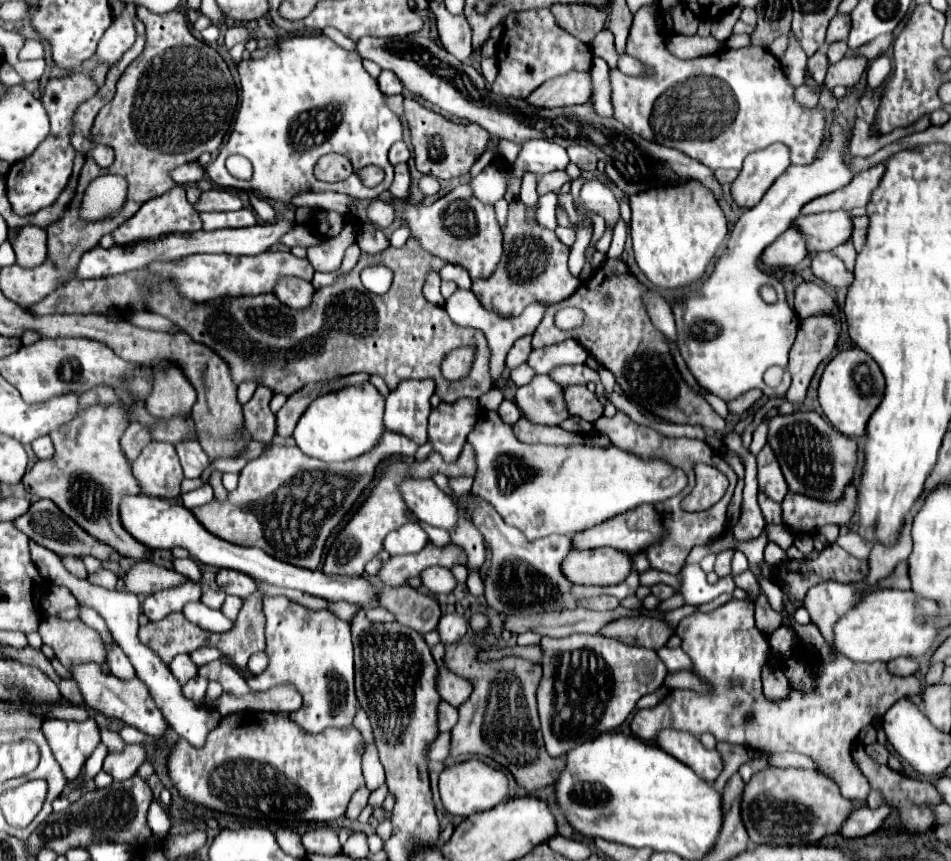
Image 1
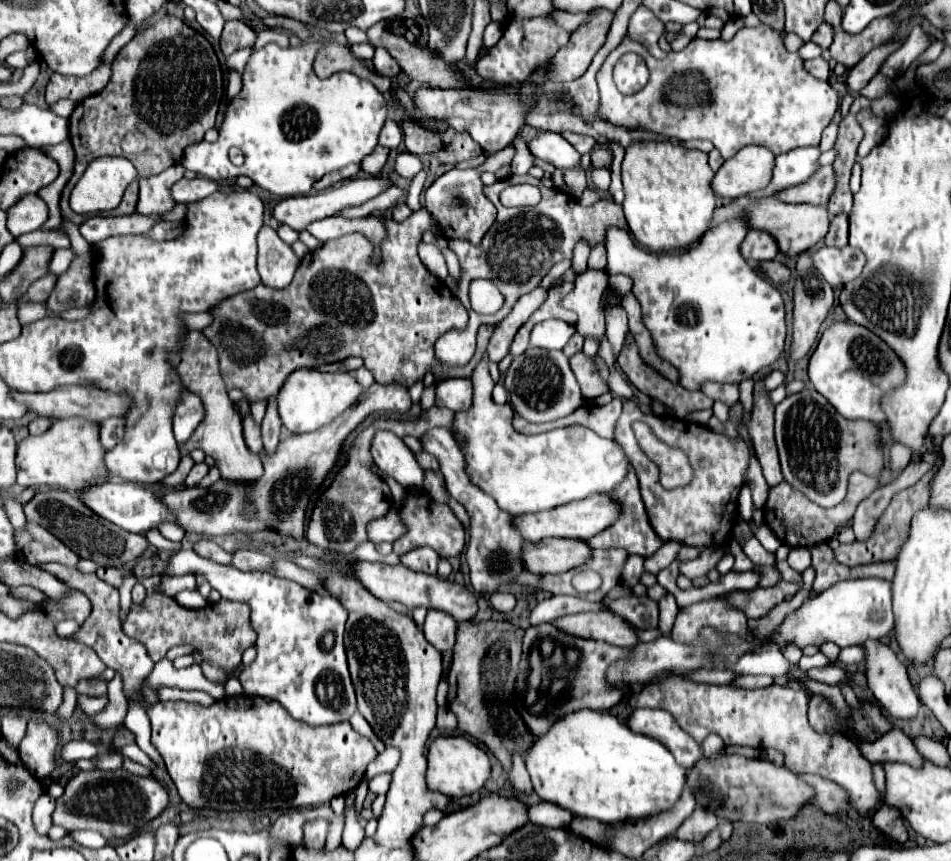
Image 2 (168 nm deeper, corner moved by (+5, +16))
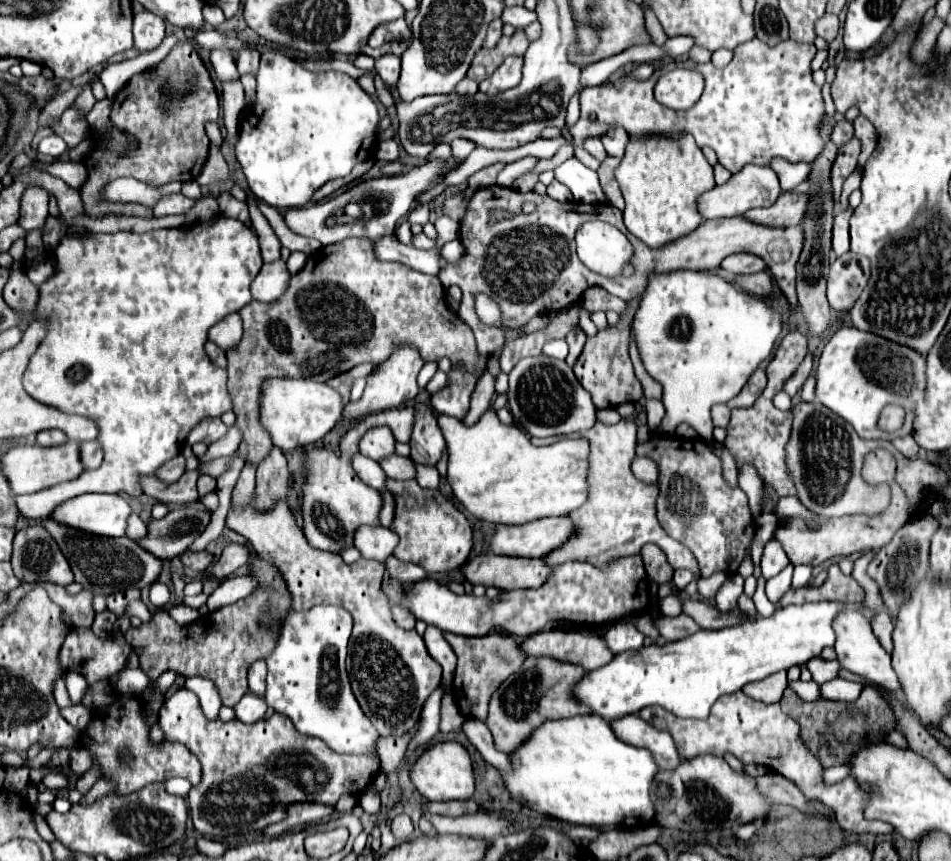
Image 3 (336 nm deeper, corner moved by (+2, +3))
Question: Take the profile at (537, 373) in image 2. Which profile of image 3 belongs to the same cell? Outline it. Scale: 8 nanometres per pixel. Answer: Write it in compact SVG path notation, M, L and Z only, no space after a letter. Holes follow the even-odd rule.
M546 355L526 357L510 371L508 409L516 423L532 437L570 435L590 429L596 423L596 407L590 393L586 393L586 389L574 377L572 367L568 367L566 361Z

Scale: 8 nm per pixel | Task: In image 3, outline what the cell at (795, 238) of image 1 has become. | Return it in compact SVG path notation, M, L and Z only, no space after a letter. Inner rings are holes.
M734 253L726 257L720 267L732 275L744 275L744 273L764 271L766 263L758 255L752 255L752 253Z

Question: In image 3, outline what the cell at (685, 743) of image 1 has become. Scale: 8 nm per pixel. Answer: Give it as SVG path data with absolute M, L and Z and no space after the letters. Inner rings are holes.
M626 715L610 723L614 733L620 737L620 741L634 745L634 747L646 747L654 753L654 759L658 761L660 769L674 771L680 763L682 757L674 745L674 739L670 733L664 733L656 729L654 725L646 723L638 715Z

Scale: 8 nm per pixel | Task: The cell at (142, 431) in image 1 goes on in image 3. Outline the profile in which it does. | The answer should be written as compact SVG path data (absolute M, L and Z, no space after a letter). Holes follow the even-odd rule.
M94 439L94 441L86 441L80 445L80 453L82 453L82 463L86 465L86 469L96 469L102 465L104 461L104 453L102 453L102 447L100 443Z

